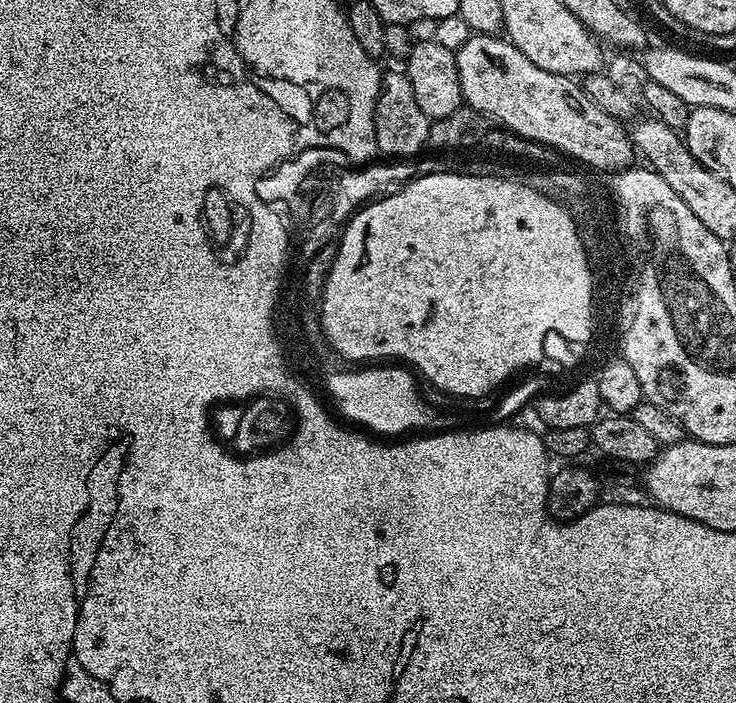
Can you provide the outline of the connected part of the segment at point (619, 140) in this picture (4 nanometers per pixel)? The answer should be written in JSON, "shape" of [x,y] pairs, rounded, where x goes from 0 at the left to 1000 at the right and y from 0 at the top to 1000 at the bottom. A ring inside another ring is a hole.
{"shape":[[[641,48],[637,53],[626,68],[618,70],[622,111],[635,152],[679,175],[675,178],[692,188],[739,205],[757,218],[768,216],[804,239],[846,242],[860,232],[855,183],[829,162],[813,156],[779,110],[726,94],[726,88],[683,50]]]}

